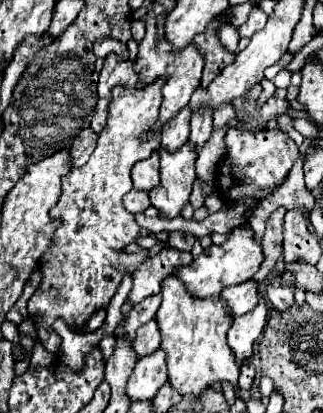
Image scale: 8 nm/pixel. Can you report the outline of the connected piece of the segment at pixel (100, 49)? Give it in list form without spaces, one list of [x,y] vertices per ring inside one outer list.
[[[99,39],[93,47],[93,53],[97,57],[107,57],[109,53],[117,53],[121,59],[127,59],[129,57],[129,49],[125,43],[119,43],[115,39]]]

